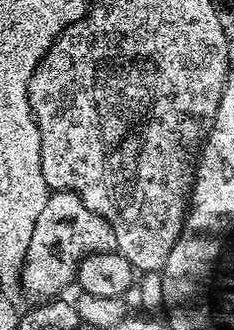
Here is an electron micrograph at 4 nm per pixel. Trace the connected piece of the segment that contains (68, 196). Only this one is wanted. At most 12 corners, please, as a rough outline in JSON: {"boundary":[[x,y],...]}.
{"boundary":[[51,191],[25,253],[22,294],[62,296],[85,257],[114,251],[105,217]]}

